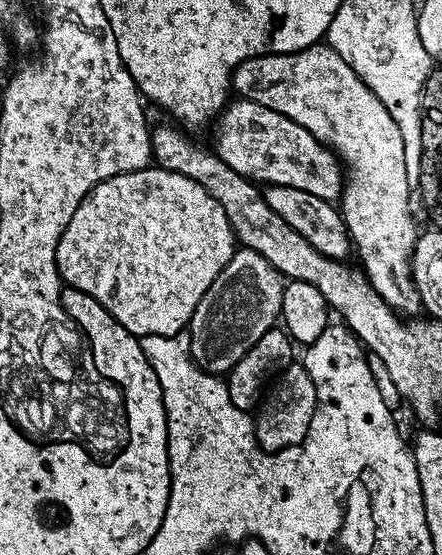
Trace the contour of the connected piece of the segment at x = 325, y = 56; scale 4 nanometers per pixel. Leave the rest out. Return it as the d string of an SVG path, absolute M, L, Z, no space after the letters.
M319 42L312 45L311 48L305 48L299 52L275 52L269 56L251 56L250 59L235 66L232 73L232 88L235 93L238 91L237 95L241 99L251 100L260 106L268 106L268 110L276 110L277 113L284 114L289 120L304 126L318 141L337 153L346 171L344 187L340 197L340 211L342 220L346 224L346 231L349 232L353 247L356 249L356 256L358 252L359 258L362 259L360 267L365 272L366 277L370 279L370 285L376 290L376 294L380 294L380 298L388 307L394 309L403 317L417 317L423 311L423 307L420 294L414 288L414 276L410 273L410 260L414 257L414 247L420 235L420 228L414 225L414 216L410 213L412 186L408 182L409 172L405 169L404 138L400 138L400 126L396 126L396 122L393 121L392 114L388 113L384 102L380 102L380 98L376 98L376 94L372 94L372 90L358 77L356 70L352 70L352 66L348 66L348 62L344 62L344 58L340 58L340 54L336 54L336 50L332 50L330 45L325 42Z

